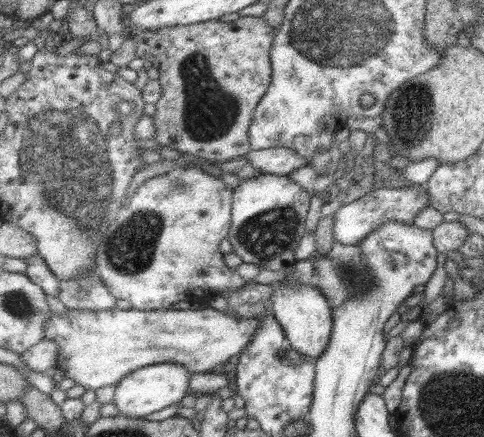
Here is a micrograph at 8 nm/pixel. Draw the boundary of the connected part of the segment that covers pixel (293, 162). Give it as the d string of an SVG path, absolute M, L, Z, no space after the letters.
M284 147L250 150L243 157L259 174L286 176L300 167L310 166L310 162L304 162L294 150Z

